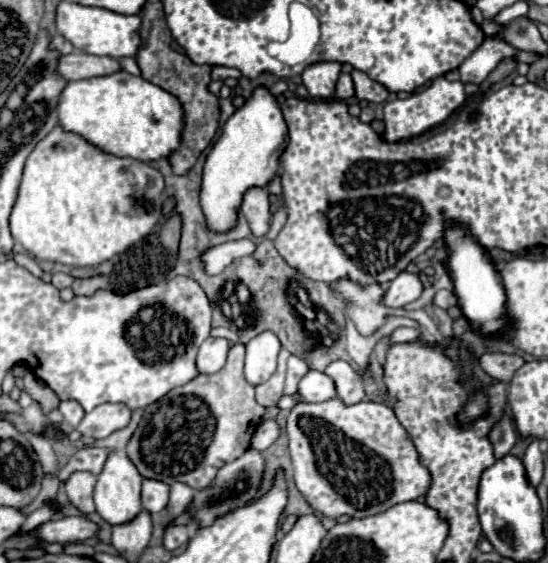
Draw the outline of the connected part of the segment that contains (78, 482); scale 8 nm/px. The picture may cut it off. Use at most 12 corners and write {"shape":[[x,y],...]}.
{"shape":[[74,473],[66,481],[68,499],[82,515],[94,513],[96,477]]}

